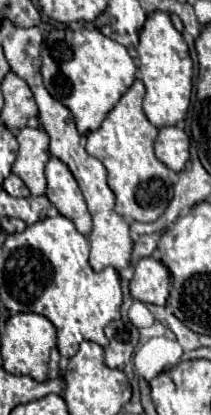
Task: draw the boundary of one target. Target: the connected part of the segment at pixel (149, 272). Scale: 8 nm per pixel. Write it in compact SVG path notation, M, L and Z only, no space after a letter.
M144 257L134 267L130 281L130 293L134 299L152 305L166 305L170 293L170 271L154 257Z

